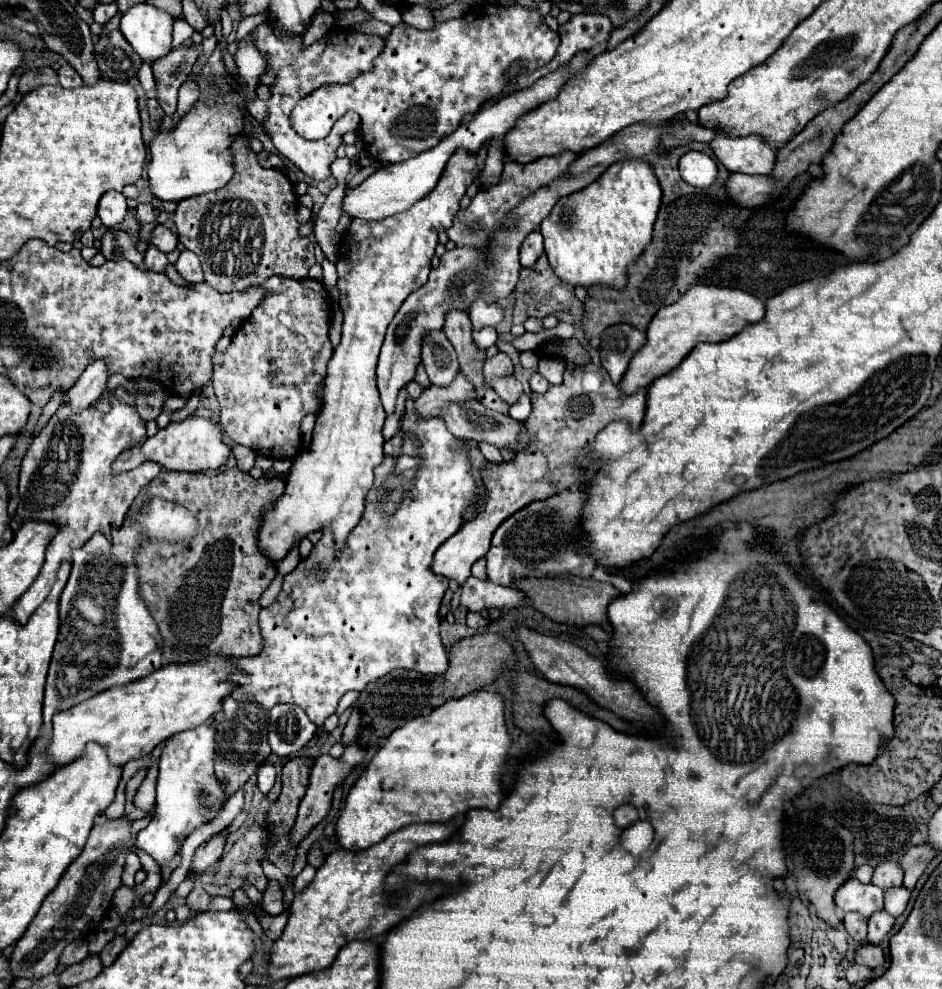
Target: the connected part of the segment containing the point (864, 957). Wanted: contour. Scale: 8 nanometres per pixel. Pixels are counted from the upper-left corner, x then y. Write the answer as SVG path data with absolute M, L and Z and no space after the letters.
M867 943L867 945L863 945L863 947L857 949L855 961L859 965L867 965L867 967L875 969L875 967L881 967L885 963L885 955L883 955L883 949L879 945Z

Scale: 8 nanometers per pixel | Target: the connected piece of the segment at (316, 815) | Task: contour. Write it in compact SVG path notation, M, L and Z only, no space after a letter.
M351 743L345 747L343 755L339 759L331 757L331 755L319 755L315 759L315 765L311 769L311 777L309 777L309 787L307 787L307 793L301 801L301 807L299 807L299 815L297 815L297 823L295 827L291 829L291 837L293 837L293 843L299 843L327 813L329 813L329 807L331 807L331 799L333 799L333 791L339 783L343 783L347 779L347 775L351 773L351 769L359 763L363 763L365 759L365 749L357 743Z

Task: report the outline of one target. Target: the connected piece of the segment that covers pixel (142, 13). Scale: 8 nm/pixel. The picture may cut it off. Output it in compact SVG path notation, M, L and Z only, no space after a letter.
M141 3L123 13L119 29L131 43L135 53L143 61L153 63L171 51L173 21L175 19L169 13Z

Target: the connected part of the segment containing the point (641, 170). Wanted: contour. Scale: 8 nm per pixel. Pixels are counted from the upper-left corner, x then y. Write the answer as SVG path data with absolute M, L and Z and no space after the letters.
M623 159L611 165L597 181L585 189L561 197L541 223L541 235L545 239L545 255L549 259L555 275L573 287L591 287L591 285L611 285L623 289L627 285L627 265L643 253L647 241L651 241L653 223L661 203L661 189L655 173L649 169L649 163L643 159Z

